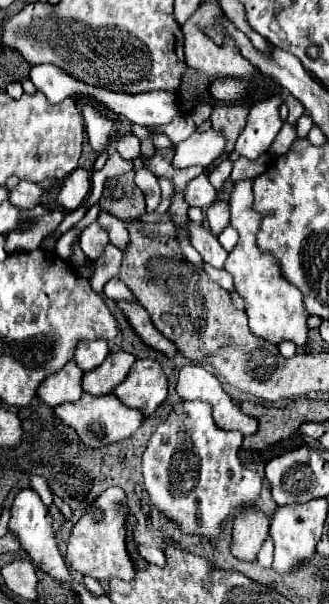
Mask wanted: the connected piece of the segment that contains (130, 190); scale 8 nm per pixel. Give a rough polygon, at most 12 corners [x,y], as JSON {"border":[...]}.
{"border":[[134,171],[106,179],[100,209],[122,221],[146,213]]}

